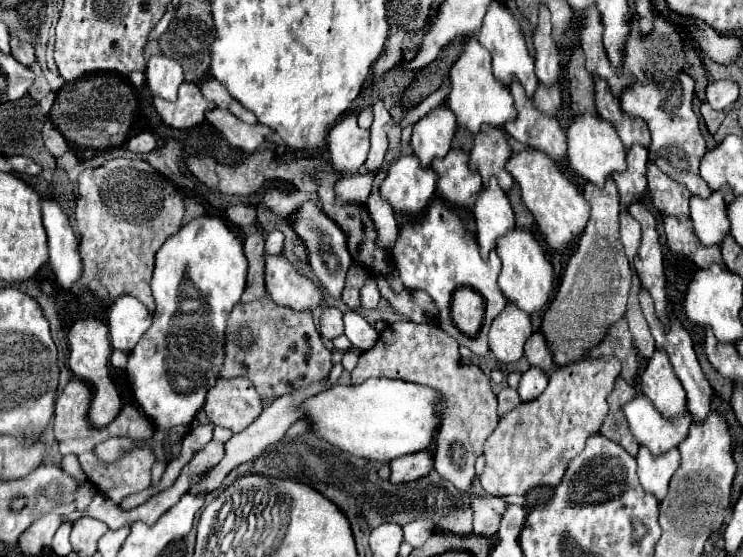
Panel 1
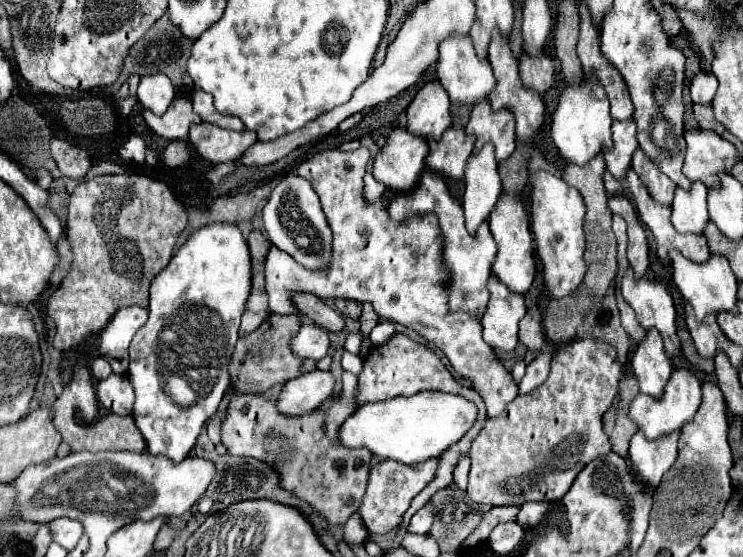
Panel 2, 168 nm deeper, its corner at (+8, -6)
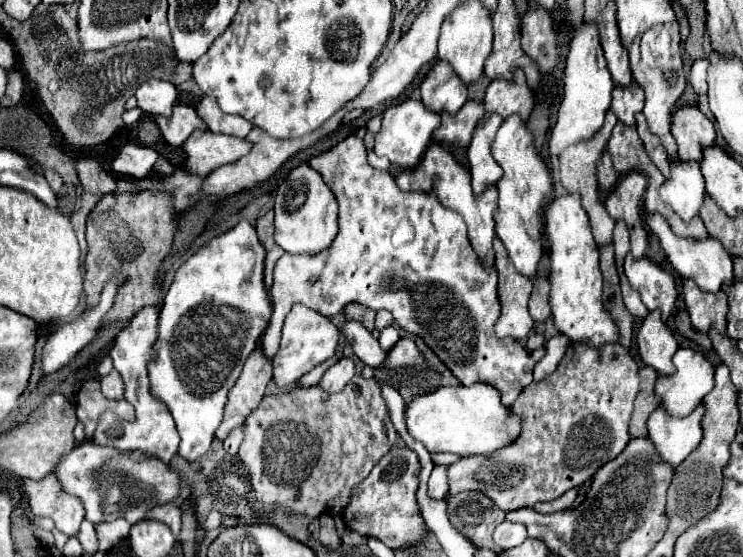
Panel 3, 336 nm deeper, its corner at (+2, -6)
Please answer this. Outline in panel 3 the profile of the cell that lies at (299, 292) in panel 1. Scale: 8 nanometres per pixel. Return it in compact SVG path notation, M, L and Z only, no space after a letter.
M345 321L343 333L349 339L355 355L369 367L379 367L387 359L387 351L381 349L377 337L367 331L359 321Z

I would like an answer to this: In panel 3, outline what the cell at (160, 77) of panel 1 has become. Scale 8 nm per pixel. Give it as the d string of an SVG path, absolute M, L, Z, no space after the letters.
M151 79L145 81L137 91L137 107L149 115L163 115L171 117L171 109L177 101L177 89L169 81Z

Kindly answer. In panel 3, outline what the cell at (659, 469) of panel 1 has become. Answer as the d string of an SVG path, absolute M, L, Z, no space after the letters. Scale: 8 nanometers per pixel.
M703 403L685 417L669 415L663 405L659 405L651 413L647 429L663 461L677 467L681 461L685 461L687 455L691 455L699 447L703 439L703 429L701 429L703 413L705 413Z

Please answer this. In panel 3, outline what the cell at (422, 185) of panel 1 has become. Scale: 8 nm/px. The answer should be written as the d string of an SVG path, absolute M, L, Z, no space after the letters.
M405 99L401 103L395 103L383 113L381 129L375 135L375 153L387 157L399 169L411 169L419 163L421 155L429 147L433 131L439 127L439 121L441 121L441 115L425 107L423 101Z

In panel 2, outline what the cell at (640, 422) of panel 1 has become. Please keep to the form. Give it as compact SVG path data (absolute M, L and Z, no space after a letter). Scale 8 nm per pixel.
M675 369L665 387L665 397L653 401L651 397L645 397L643 393L639 393L629 405L629 419L637 425L639 431L643 431L645 439L655 441L659 437L665 437L665 435L681 429L683 425L687 425L689 419L693 419L693 415L697 413L699 403L701 403L699 379L693 373L689 373L687 369Z

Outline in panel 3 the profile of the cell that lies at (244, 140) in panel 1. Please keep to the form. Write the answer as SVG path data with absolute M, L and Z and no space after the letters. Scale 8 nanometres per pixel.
M193 131L187 141L181 145L185 151L183 171L207 177L217 167L235 163L249 153L251 143L245 139L235 139L231 135L211 133L211 131Z

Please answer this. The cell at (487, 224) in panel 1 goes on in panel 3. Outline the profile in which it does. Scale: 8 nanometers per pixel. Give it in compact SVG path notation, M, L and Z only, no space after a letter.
M493 113L489 115L473 133L467 157L469 157L469 169L473 175L473 191L481 193L487 189L487 185L493 185L499 181L499 177L503 175L503 169L495 163L495 159L491 157L491 141L499 129L499 125L503 123L503 119Z

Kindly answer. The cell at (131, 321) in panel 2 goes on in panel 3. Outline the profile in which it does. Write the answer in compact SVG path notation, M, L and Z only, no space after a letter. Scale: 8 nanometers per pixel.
M153 305L143 307L133 317L131 325L117 335L109 355L115 363L115 369L123 377L125 399L135 407L135 421L127 423L121 421L119 417L101 417L99 427L93 435L93 443L113 447L117 451L143 451L149 457L157 457L163 463L171 463L171 459L177 455L179 449L179 433L175 429L175 421L169 413L169 407L151 393L151 383L147 373L147 365L153 361L151 357L155 357L153 345L157 341L157 321L159 321L159 309Z

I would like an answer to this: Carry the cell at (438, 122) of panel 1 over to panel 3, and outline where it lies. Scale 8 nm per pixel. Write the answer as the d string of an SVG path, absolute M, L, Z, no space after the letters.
M437 59L421 81L421 101L437 113L457 113L467 101L467 87L447 61Z

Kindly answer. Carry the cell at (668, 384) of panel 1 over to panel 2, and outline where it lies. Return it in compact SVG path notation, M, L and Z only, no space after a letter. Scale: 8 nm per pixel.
M653 329L647 331L645 341L641 341L637 351L633 353L631 367L639 381L641 393L645 393L653 399L663 397L669 375L673 373L673 365L663 351L663 341L657 331L653 331Z

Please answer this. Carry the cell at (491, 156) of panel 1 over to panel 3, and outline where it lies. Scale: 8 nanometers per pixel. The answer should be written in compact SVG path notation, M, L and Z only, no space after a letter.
M515 69L513 79L495 79L489 83L485 93L485 117L499 113L503 119L511 113L519 113L523 119L529 117L535 105L535 93L529 89L521 69Z

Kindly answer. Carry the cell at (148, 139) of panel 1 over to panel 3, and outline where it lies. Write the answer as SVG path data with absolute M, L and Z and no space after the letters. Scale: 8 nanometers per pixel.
M129 143L121 149L117 159L111 163L113 173L121 173L119 177L129 177L129 179L143 179L151 173L153 163L157 161L157 151L153 147L145 145L135 145Z

